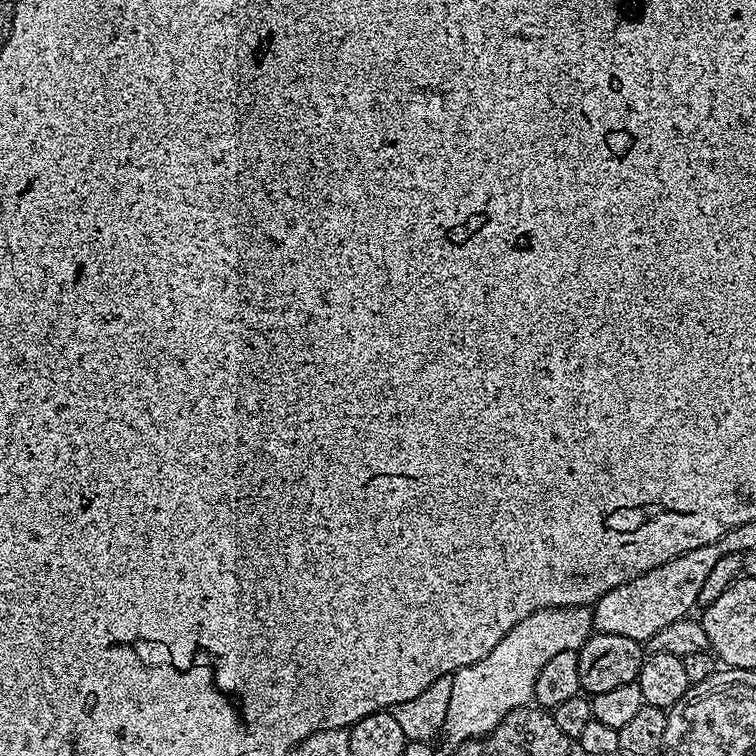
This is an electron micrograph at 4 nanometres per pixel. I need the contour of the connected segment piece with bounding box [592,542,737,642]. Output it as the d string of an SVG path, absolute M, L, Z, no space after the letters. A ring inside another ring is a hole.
M710 542L710 546L698 546L698 550L690 550L662 566L654 566L654 570L610 590L596 601L592 613L593 629L597 633L609 632L646 642L658 634L658 630L670 626L670 622L685 619L691 613L688 611L699 602L712 571L736 555L735 550L718 550L718 542Z

